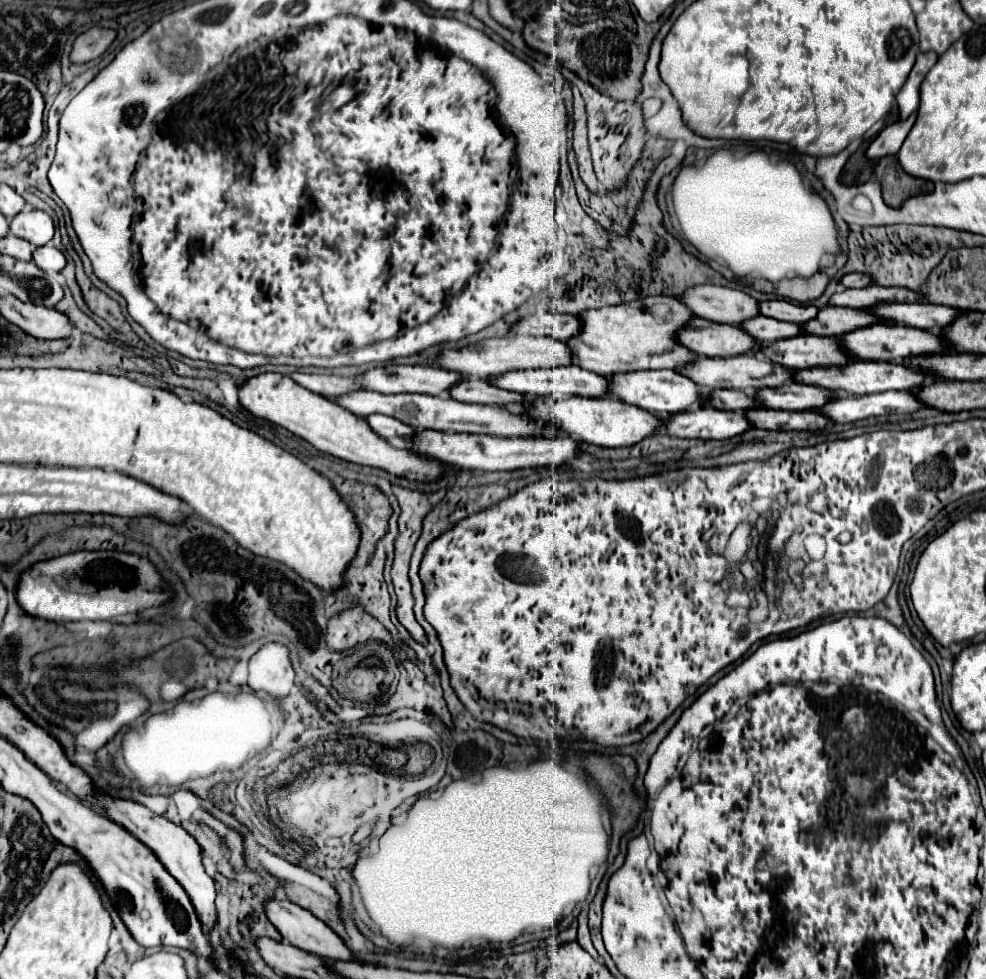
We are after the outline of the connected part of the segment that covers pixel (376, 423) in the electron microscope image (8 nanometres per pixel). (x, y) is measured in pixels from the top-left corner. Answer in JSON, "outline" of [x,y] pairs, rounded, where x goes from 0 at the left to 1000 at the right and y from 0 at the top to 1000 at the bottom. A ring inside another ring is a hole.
{"outline":[[[378,423],[378,425],[372,425],[370,427],[376,435],[378,441],[382,441],[384,445],[388,447],[399,447],[399,445],[407,445],[411,449],[419,447],[421,445],[421,437],[405,431],[403,427],[397,427],[397,425],[384,425],[384,423]]]}

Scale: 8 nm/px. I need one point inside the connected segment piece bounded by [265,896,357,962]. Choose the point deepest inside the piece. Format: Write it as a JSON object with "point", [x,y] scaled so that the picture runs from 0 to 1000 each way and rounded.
{"point":[302,947]}

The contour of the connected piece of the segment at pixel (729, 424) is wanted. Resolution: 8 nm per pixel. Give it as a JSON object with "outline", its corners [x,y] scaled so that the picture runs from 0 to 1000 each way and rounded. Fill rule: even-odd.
{"outline":[[[717,415],[715,419],[699,419],[699,423],[683,423],[683,435],[676,443],[687,447],[711,447],[711,449],[739,449],[764,437],[756,427],[756,421],[739,421]]]}

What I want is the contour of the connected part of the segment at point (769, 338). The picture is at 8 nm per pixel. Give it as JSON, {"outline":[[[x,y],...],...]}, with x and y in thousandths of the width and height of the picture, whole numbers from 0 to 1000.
{"outline":[[[778,323],[762,325],[760,329],[754,329],[754,333],[756,333],[756,337],[760,337],[760,341],[764,341],[764,345],[772,345],[772,349],[776,349],[776,351],[816,341],[814,333],[810,333],[810,331],[792,329],[792,327],[778,325]]]}

